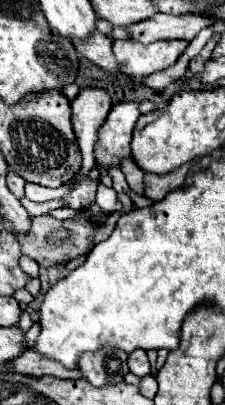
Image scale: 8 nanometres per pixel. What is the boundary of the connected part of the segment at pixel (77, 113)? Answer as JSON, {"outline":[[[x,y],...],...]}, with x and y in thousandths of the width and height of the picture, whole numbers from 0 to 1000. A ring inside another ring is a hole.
{"outline":[[[373,217],[311,257],[320,257],[329,331],[356,336],[364,420],[347,425],[347,435],[364,435],[418,415],[418,356],[427,356],[436,316],[471,296],[498,267],[498,247],[444,217]]]}

